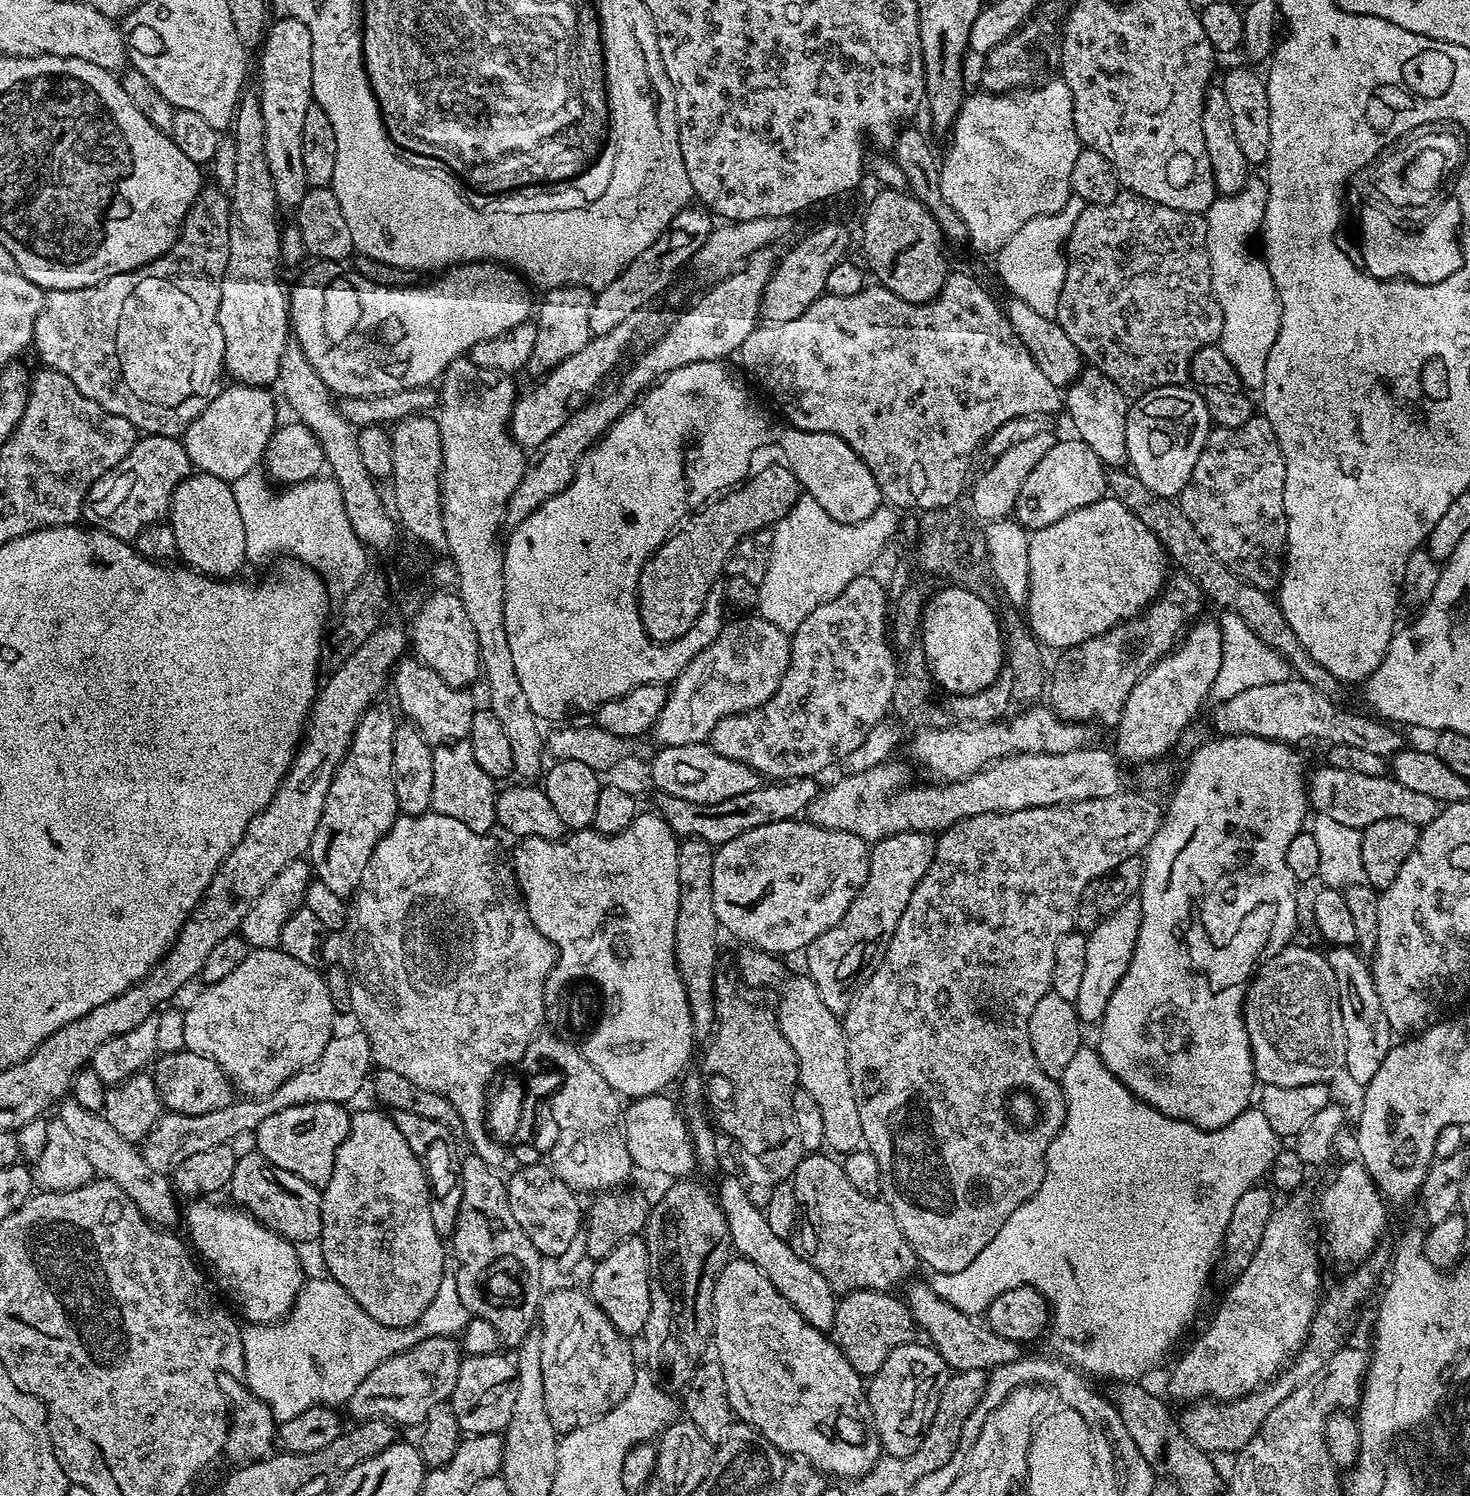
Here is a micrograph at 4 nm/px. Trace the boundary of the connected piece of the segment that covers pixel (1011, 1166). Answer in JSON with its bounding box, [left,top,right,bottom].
[843,790,1161,1273]

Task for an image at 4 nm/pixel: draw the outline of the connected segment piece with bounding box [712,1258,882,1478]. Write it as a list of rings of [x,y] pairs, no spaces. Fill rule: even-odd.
[[[732,1258],[720,1269],[712,1291],[712,1323],[714,1325],[714,1356],[722,1366],[722,1374],[726,1374],[726,1394],[737,1421],[748,1424],[755,1432],[761,1432],[780,1452],[792,1458],[808,1460],[817,1471],[827,1474],[829,1477],[864,1476],[876,1465],[882,1455],[882,1449],[880,1440],[876,1437],[870,1423],[865,1377],[860,1376],[854,1370],[854,1366],[850,1366],[850,1362],[846,1362],[846,1358],[840,1352],[840,1347],[836,1345],[835,1339],[831,1335],[810,1326],[810,1322],[806,1322],[806,1318],[802,1318],[802,1314],[798,1314],[798,1310],[794,1310],[794,1306],[790,1306],[790,1302],[786,1302],[786,1298],[782,1298],[782,1294],[778,1294],[778,1290],[770,1282],[770,1278],[766,1278],[766,1274],[762,1274],[762,1270],[758,1270],[758,1266],[754,1266],[754,1262],[743,1258]]]

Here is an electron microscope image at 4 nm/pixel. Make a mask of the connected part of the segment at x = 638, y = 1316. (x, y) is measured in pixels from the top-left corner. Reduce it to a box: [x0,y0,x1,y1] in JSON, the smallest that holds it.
[592,1235,652,1338]

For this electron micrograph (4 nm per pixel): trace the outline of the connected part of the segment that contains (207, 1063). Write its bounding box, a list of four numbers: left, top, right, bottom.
[150,1050,234,1114]

